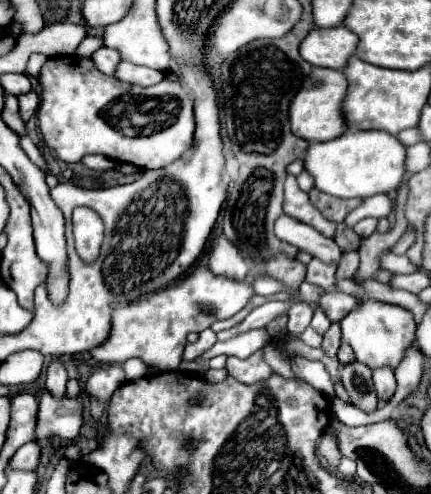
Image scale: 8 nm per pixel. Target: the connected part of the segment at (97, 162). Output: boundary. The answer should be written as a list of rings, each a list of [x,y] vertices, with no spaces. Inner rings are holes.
[[[86,155],[86,157],[82,157],[82,163],[88,169],[96,169],[96,171],[108,171],[114,167],[114,161],[104,155]]]

